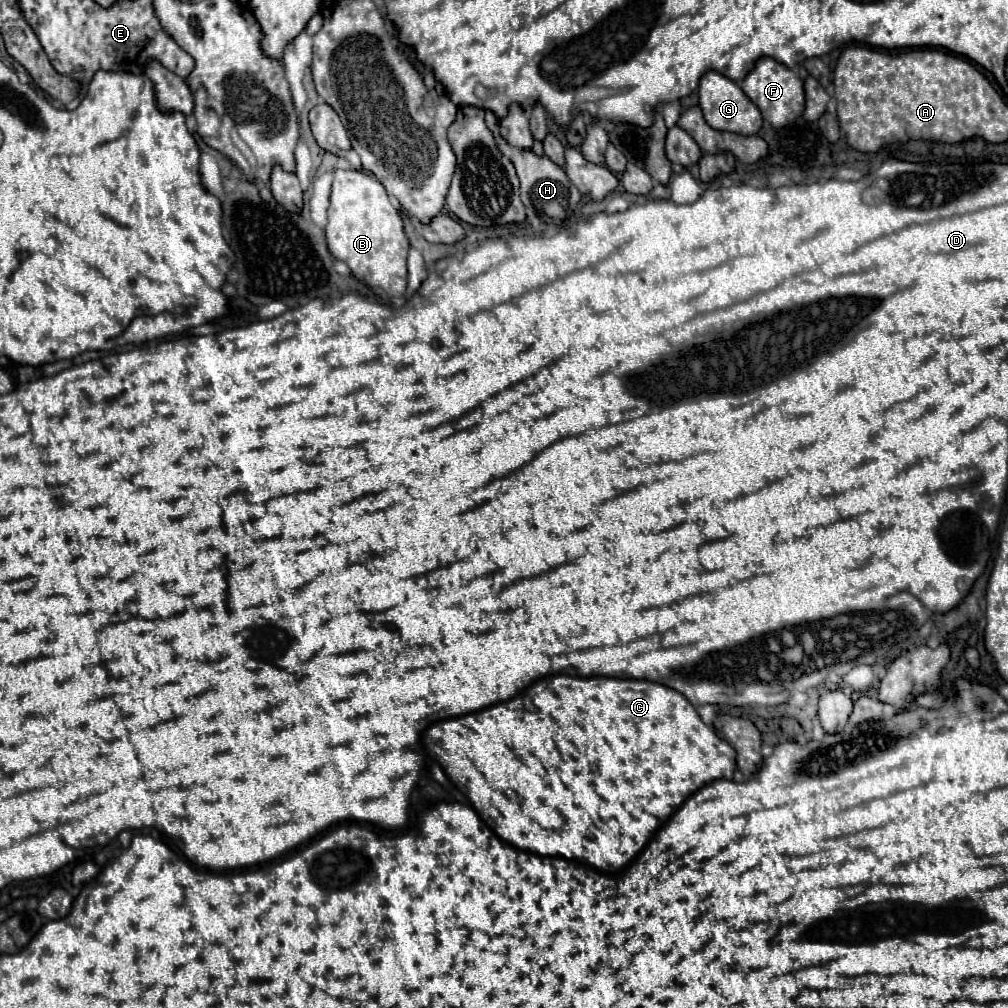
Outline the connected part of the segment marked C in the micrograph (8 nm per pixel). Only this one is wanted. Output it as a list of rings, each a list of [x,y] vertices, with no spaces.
[[[564,674],[542,678],[540,682],[528,686],[528,690],[520,692],[516,698],[508,702],[484,708],[474,714],[432,724],[424,734],[424,744],[428,752],[440,762],[446,776],[456,784],[456,788],[468,796],[480,818],[484,818],[484,822],[488,822],[488,826],[492,826],[492,830],[504,842],[508,842],[518,850],[526,850],[540,856],[580,860],[606,874],[614,874],[616,870],[626,868],[644,850],[648,840],[652,840],[656,830],[670,818],[670,810],[676,810],[692,792],[720,778],[732,780],[732,774],[736,770],[736,752],[732,750],[732,746],[720,740],[712,726],[700,720],[696,708],[680,692],[658,682],[630,680],[630,678],[606,678],[606,676],[574,678]]]

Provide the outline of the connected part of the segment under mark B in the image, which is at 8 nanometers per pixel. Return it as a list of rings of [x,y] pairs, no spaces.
[[[356,170],[334,172],[326,240],[334,258],[346,262],[356,278],[370,286],[382,288],[388,296],[404,294],[408,276],[408,238],[396,206],[390,202],[384,186],[374,176]]]

